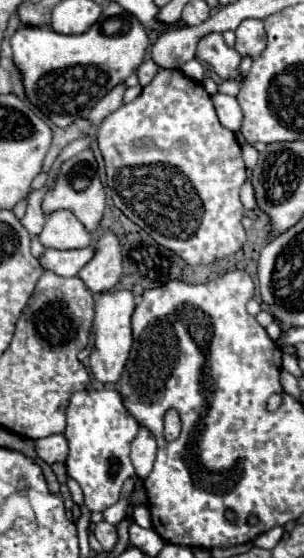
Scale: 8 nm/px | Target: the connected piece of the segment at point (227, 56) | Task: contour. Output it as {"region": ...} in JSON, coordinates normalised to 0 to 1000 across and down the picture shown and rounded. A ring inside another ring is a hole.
{"region":[[[694,59],[655,73],[648,106],[688,113],[688,120],[727,142],[760,142],[780,149],[799,145],[799,134],[786,127],[786,113],[799,102],[766,84],[747,84],[727,59]]]}

